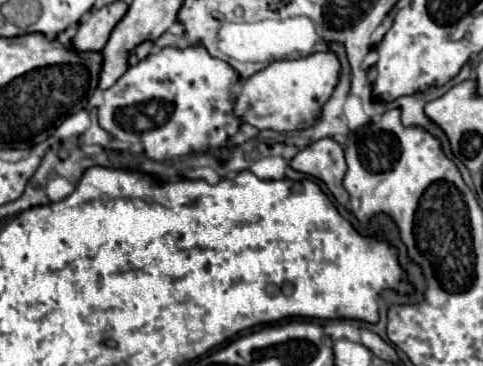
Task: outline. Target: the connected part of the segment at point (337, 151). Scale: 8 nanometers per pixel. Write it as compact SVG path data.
M319 139L299 151L291 163L295 171L301 171L305 175L311 175L315 179L321 179L331 195L337 199L339 205L349 203L349 193L343 187L343 175L345 175L345 153L343 147L333 139Z

